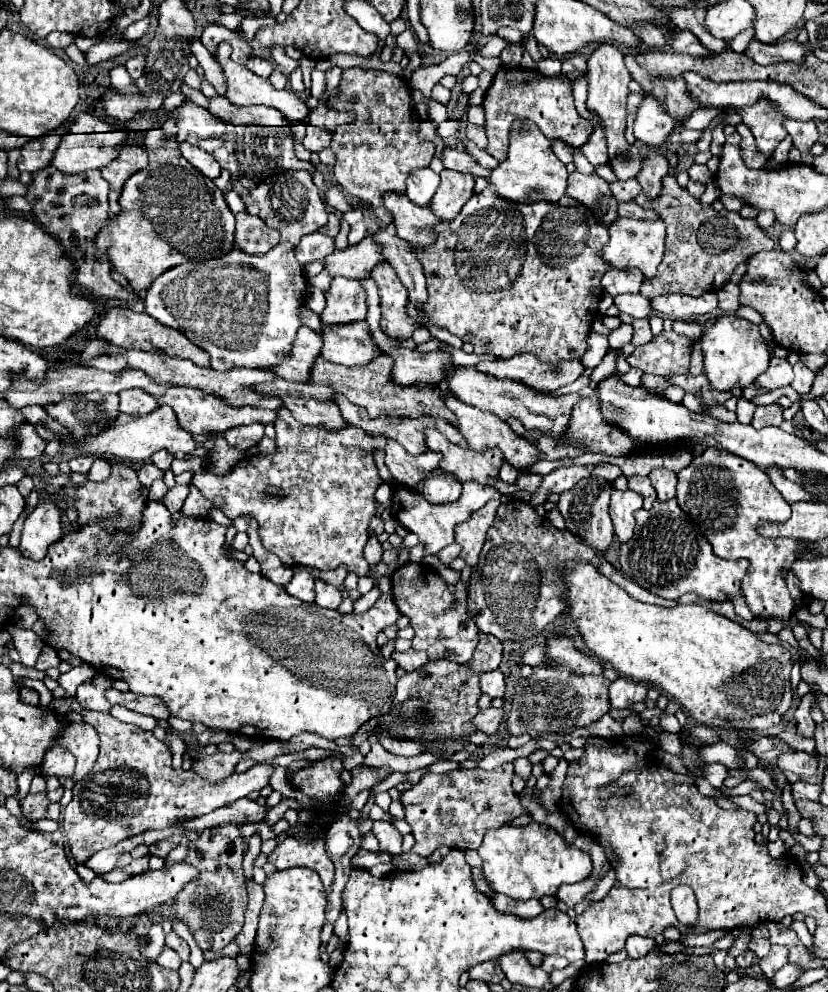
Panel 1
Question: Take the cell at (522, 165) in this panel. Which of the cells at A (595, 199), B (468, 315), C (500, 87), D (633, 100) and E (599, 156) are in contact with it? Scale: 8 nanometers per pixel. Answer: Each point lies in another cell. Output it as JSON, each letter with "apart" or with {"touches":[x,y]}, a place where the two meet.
{"A":{"touches":[567,184]},"B":{"touches":[516,201]},"C":{"touches":[509,140]},"D":"apart","E":"apart"}

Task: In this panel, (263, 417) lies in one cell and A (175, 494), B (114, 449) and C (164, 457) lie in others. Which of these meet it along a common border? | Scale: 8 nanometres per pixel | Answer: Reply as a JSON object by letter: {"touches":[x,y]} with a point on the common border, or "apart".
{"A":"apart","B":{"touches":[176,419]},"C":"apart"}

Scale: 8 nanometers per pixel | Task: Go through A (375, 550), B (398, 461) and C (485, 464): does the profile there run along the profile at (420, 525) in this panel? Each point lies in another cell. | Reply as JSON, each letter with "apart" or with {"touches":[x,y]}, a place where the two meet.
{"A":"apart","B":{"touches":[407,486]},"C":{"touches":[475,481]}}

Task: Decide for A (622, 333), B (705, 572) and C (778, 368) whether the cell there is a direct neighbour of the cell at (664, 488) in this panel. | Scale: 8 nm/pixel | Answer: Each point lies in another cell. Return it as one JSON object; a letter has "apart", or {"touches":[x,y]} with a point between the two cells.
{"A":"apart","B":{"touches":[665,500]},"C":"apart"}

